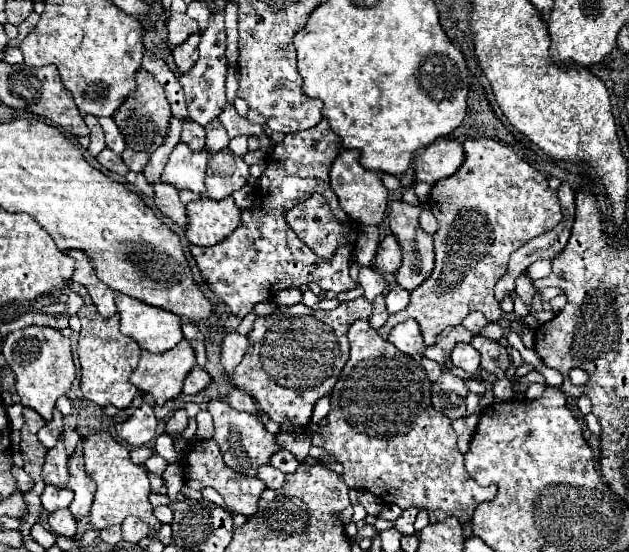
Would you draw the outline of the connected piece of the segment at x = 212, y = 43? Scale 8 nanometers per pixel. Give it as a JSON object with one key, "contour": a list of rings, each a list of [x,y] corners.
{"contour":[[[211,16],[207,30],[201,34],[201,44],[199,44],[199,60],[195,66],[179,74],[179,84],[183,86],[187,106],[189,106],[189,116],[193,122],[207,126],[213,118],[217,118],[223,108],[227,106],[227,96],[225,96],[225,74],[227,74],[227,62],[225,62],[225,28],[223,28],[223,16]]]}

